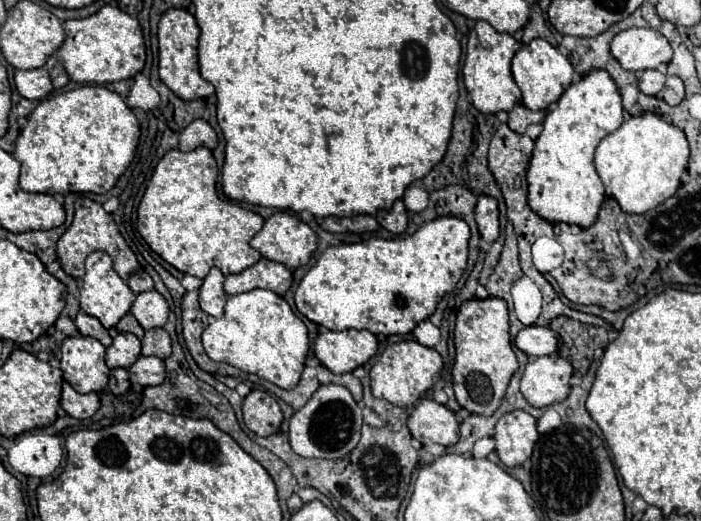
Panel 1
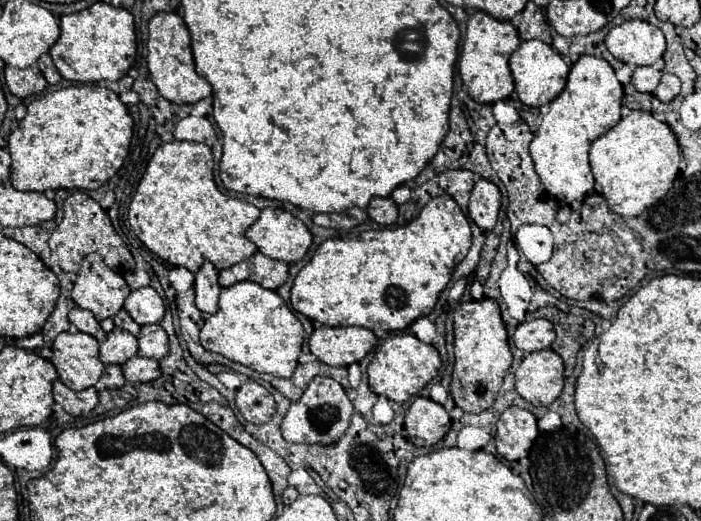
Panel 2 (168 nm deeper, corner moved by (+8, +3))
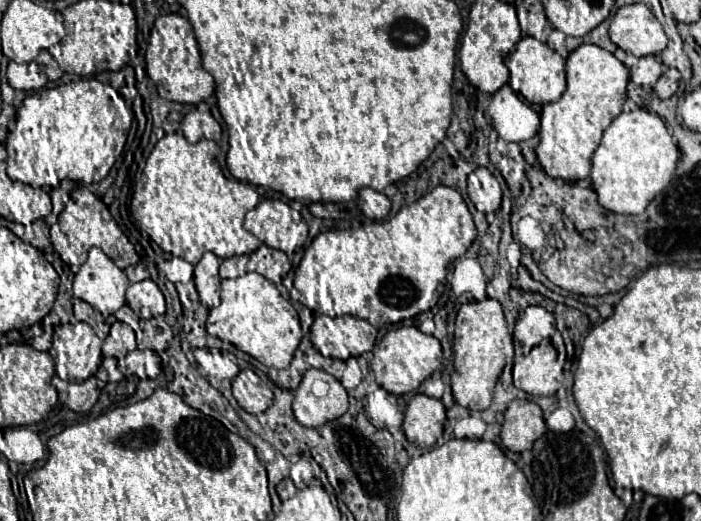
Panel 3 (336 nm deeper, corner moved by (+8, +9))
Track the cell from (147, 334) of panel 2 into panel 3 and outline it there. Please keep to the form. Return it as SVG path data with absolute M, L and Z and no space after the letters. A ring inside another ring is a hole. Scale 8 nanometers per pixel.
M149 318L143 322L143 348L165 352L173 340L173 332L163 318Z

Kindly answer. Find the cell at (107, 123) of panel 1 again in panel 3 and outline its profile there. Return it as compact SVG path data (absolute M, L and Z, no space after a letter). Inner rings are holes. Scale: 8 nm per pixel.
M87 78L87 80L73 80L49 90L43 88L41 94L35 92L27 96L21 108L17 110L17 126L5 142L9 154L7 174L11 180L25 182L33 188L44 186L57 188L63 178L81 184L101 182L113 168L115 160L121 156L131 124L133 124L133 110L125 104L121 94L111 84L103 84L95 78Z

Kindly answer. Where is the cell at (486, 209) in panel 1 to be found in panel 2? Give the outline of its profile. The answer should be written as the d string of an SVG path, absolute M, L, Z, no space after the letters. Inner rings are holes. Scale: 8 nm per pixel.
M479 180L473 186L473 194L467 206L467 212L473 224L481 228L483 232L491 232L497 224L499 206L501 206L501 194L499 194L497 184L489 180Z

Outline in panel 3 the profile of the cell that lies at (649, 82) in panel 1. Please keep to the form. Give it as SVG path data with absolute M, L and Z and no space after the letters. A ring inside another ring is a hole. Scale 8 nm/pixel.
M645 56L639 58L639 62L631 68L631 80L643 88L653 88L661 72L663 72L661 62L655 56Z

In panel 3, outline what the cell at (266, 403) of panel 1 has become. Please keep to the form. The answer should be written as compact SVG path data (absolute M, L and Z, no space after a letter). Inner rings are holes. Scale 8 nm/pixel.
M251 368L241 370L233 380L233 396L243 410L249 414L263 414L273 404L270 385L263 381Z

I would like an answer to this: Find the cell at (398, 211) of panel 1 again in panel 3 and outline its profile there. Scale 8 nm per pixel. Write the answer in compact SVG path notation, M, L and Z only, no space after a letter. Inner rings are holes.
M363 188L359 192L357 204L363 215L371 220L383 220L391 210L391 200L373 188Z

